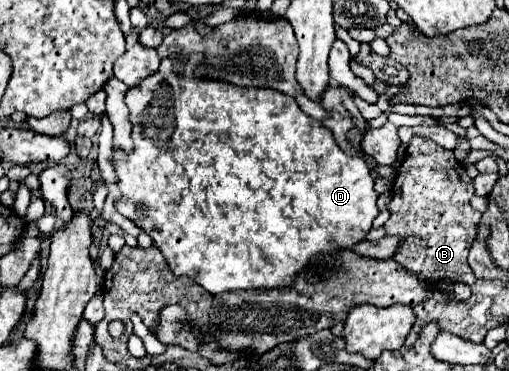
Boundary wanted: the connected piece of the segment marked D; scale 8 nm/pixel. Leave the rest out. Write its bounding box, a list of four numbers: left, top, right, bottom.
[112,53,378,293]

